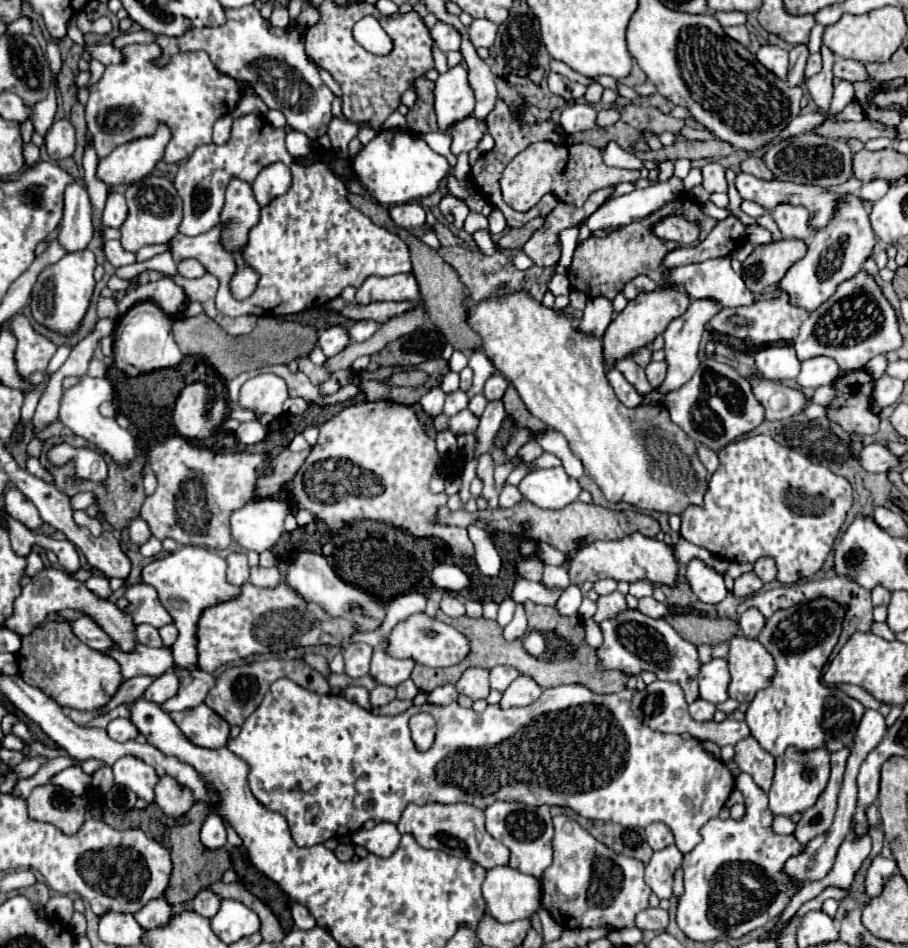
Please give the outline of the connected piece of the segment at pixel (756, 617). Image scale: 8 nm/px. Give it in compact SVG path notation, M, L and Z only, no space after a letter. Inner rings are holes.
M748 609L746 613L740 615L740 629L744 633L744 637L748 639L756 639L760 635L760 631L766 625L766 619L762 617L762 613L758 609Z

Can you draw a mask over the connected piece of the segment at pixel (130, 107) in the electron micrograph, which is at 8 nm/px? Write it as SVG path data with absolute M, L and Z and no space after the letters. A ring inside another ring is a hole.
M156 43L126 45L124 55L124 63L108 65L102 79L90 87L86 103L88 133L92 133L96 147L106 149L104 153L110 153L116 147L114 143L110 145L110 141L134 141L136 137L144 137L142 133L152 137L156 125L164 121L168 129L172 129L172 141L168 141L162 161L184 161L196 147L212 141L214 121L232 113L242 97L242 85L220 73L204 51L172 55L164 67L156 65L156 59L162 55Z

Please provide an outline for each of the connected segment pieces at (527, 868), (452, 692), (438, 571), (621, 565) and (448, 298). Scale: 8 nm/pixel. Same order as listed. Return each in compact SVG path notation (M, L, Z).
M496 801L492 807L484 811L486 815L486 831L502 841L510 849L510 867L518 869L520 873L528 873L534 877L542 877L544 869L552 863L552 815L546 805L530 807L524 803L506 803Z
M442 685L438 689L434 689L430 695L428 695L428 701L434 703L434 705L450 705L452 701L456 701L458 697L458 691L454 685Z
M438 563L430 577L432 577L432 583L436 587L446 589L446 591L460 593L464 589L472 589L470 577L458 565L454 565L454 563Z
M632 533L620 541L594 541L592 545L580 549L568 567L570 579L574 585L584 581L598 581L598 579L616 579L616 581L650 581L656 585L678 585L678 561L674 557L674 547L666 545L664 541L644 537L640 533Z
M348 195L348 203L356 209L360 209L366 217L370 217L376 225L380 227L386 227L390 233L396 233L404 243L408 243L408 249L410 249L410 259L412 259L412 273L416 275L416 281L420 285L420 299L422 299L422 305L428 313L428 317L432 319L432 323L444 333L444 337L448 339L448 343L454 345L454 349L476 349L482 345L482 339L478 333L474 333L466 321L466 305L464 305L464 285L460 283L458 279L458 273L442 259L442 255L434 249L430 249L428 245L424 245L416 235L412 235L410 231L398 227L390 215L388 215L388 209L374 203L374 201L368 201L366 197L362 195Z

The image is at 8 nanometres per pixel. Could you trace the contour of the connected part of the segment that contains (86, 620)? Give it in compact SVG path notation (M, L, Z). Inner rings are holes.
M86 615L70 621L70 627L74 631L74 635L84 641L88 647L96 649L96 651L106 651L106 649L112 649L114 643L110 641L110 637Z

